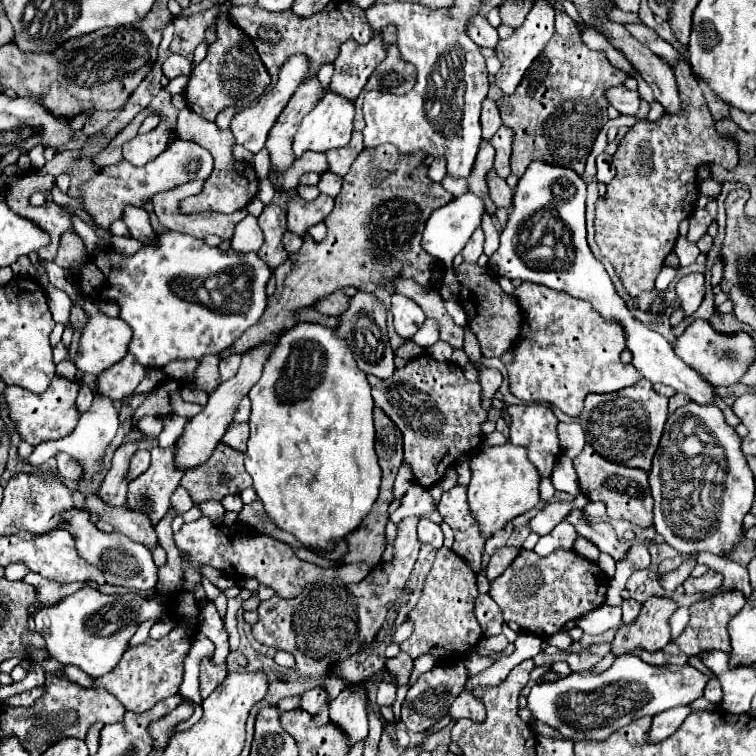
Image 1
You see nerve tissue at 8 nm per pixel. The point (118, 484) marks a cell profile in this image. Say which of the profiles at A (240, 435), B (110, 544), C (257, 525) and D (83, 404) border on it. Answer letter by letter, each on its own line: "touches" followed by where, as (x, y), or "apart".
A: apart
B: apart
C: apart
D: apart

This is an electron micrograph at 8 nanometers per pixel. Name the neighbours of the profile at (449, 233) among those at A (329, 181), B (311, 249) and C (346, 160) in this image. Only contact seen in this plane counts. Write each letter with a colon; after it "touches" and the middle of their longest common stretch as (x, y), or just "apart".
A: apart
B: touches (424, 231)
C: apart

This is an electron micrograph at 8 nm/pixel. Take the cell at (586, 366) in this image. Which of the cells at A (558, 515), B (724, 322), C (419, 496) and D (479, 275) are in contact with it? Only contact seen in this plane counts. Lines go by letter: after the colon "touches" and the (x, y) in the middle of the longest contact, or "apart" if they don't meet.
A: apart
B: apart
C: apart
D: touches (521, 318)

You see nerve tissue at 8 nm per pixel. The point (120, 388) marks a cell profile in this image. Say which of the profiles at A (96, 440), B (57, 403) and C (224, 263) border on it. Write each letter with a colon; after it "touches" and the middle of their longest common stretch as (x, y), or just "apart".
A: touches (105, 394)
B: apart
C: touches (137, 360)

